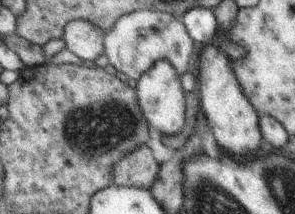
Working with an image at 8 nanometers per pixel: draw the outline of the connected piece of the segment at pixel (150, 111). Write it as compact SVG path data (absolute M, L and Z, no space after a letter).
M166 59L157 60L138 79L136 94L140 110L146 119L150 131L156 135L173 135L181 132L185 123L185 92L181 87L180 73Z

